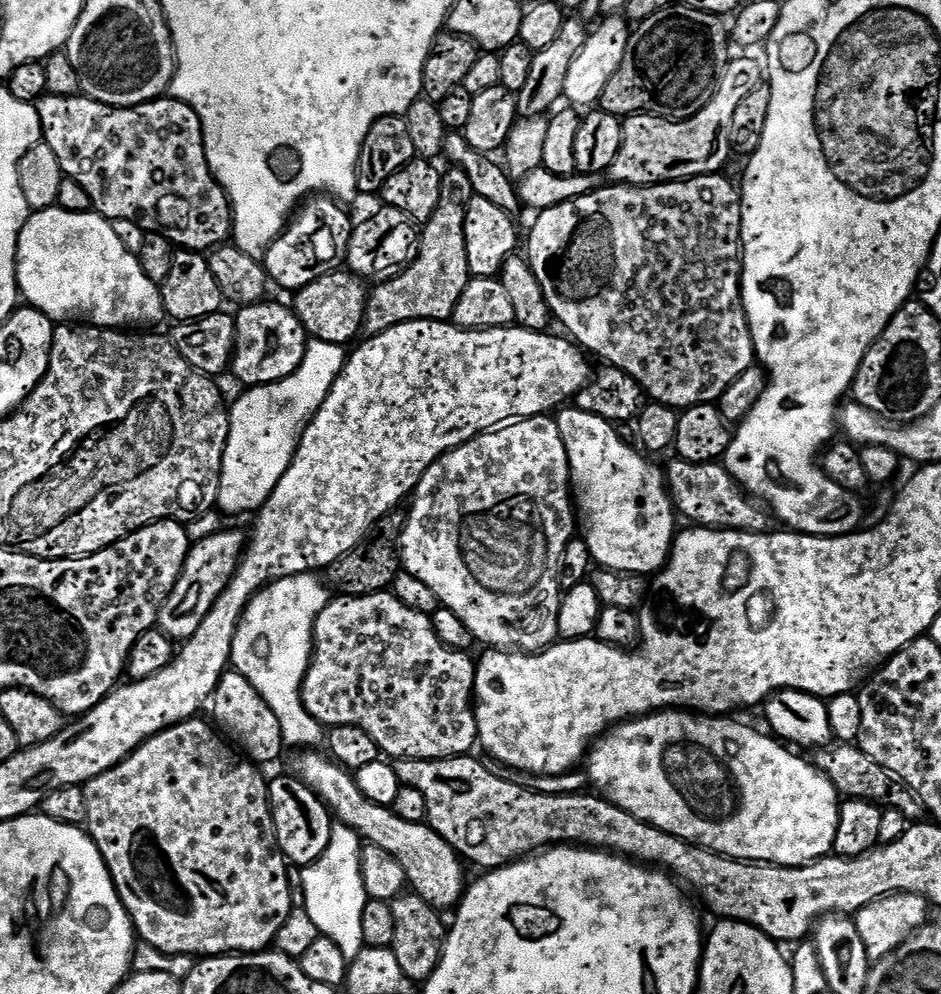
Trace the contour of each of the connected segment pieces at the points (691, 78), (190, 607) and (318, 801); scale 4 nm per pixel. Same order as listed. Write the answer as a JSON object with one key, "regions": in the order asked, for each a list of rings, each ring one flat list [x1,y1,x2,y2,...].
{"regions":[[[673,6,654,13,650,18,639,21,631,29,624,60,618,70,606,82,606,90,600,96,599,107,603,111,621,118,629,116,662,116,670,120,688,120,710,102,720,84,720,75,728,65,730,32,725,21,714,14,694,10,687,6]],[[216,532,205,540,191,545,184,563,182,574,174,586,174,590,166,598,160,611,159,631,171,636,173,641,185,642,191,639,203,619,210,613,220,595,227,590,231,579,244,557,246,536,240,532]],[[278,776,269,781,269,800,275,822,276,842,286,860,298,868,317,861,329,845,333,819,323,800,299,777]]]}

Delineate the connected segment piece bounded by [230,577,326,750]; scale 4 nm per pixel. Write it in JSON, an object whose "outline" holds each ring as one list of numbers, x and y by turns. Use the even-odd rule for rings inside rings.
{"outline":[[282,577,272,581,246,606,233,640,231,667,249,680,277,715,289,749,315,749,319,745,316,743,319,740,321,743,326,736,325,729,302,703,304,679,312,665,316,619,322,614,322,609,316,608,312,600,316,600,316,596,304,596,304,628,296,628,296,580]]}

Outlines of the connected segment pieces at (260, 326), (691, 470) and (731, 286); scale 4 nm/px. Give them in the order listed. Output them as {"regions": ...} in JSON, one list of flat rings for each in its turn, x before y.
{"regions":[[[245,304,235,313,236,348,232,351,231,375,236,375,244,386,277,384,294,374,306,358,310,341,308,331,296,317,295,311,284,304]],[[672,458,666,467,666,483,679,515,693,525,733,532,769,531,770,512,761,501,751,497,730,475,723,463,695,464]],[[724,174,671,180,669,184,611,187,597,187,596,191,587,192,585,196,562,202,562,206,550,206,535,217,536,221,528,232,526,259,533,270,534,278,541,284,542,294,545,295,551,315,557,321,560,319,561,326,565,328,563,331,585,353,593,357,601,356,605,365,620,368,630,374,630,378,638,381,640,389,649,401,675,410,693,408,699,404,716,404,719,396,756,360,750,326,740,297,742,206,739,187,735,183,732,185]]]}

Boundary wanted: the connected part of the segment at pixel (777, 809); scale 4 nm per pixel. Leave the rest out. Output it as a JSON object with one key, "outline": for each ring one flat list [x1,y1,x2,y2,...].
{"outline":[[661,710,647,716,633,718,625,723,617,724,604,733,599,740,593,743,587,757,588,776,597,793,609,800,614,806,626,810,626,814,634,814,647,824,653,824,671,836,682,838,699,848,708,848,720,856,729,856,732,860,748,860,751,864,773,864,787,868,801,868,813,864,815,860,829,855,835,846,835,835,838,834,838,824,842,797,835,786,827,779,823,772,814,763,803,760,791,747,785,746,779,739,771,735,763,736,755,732,748,724,739,724,736,718,717,718,697,714,691,710]]}

